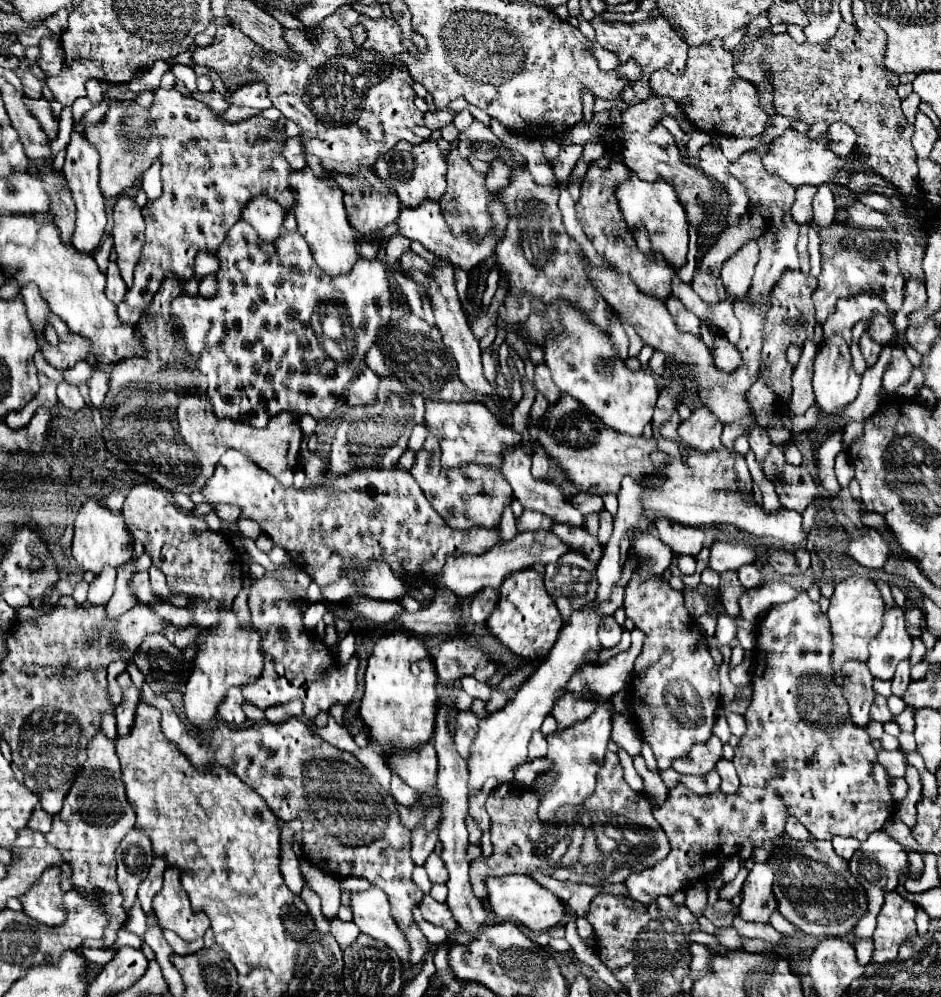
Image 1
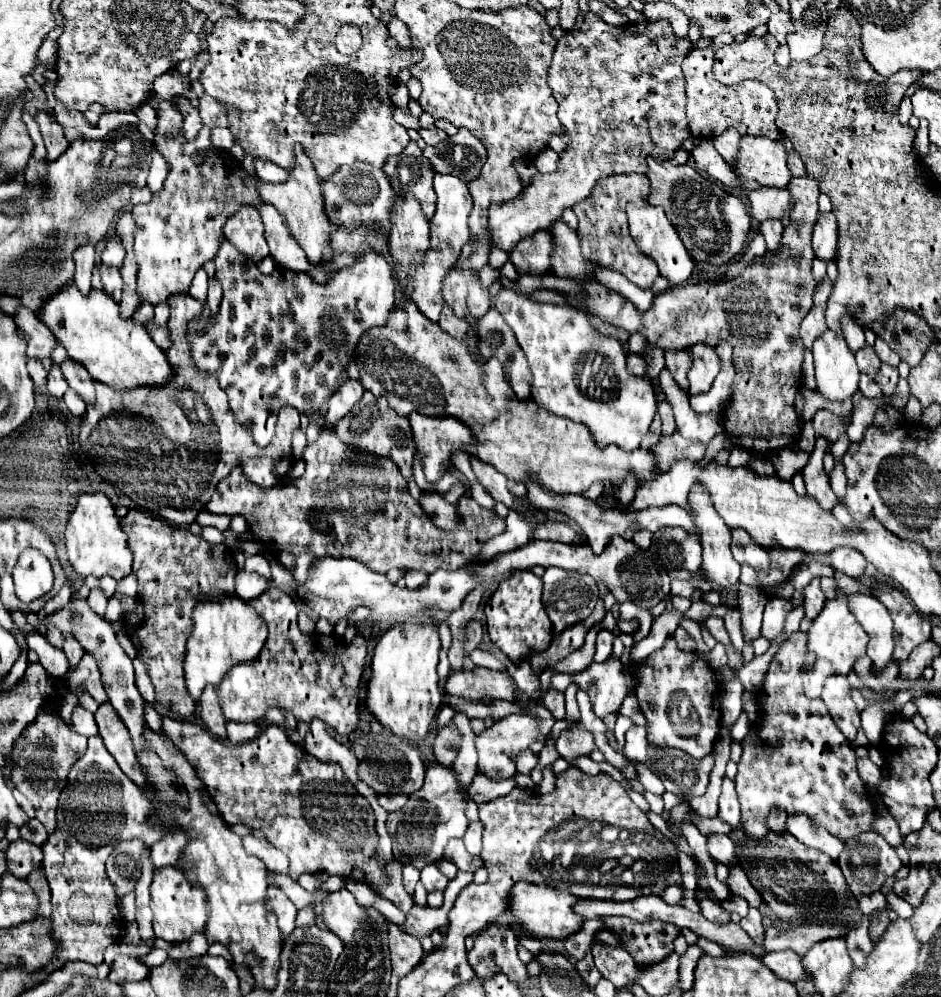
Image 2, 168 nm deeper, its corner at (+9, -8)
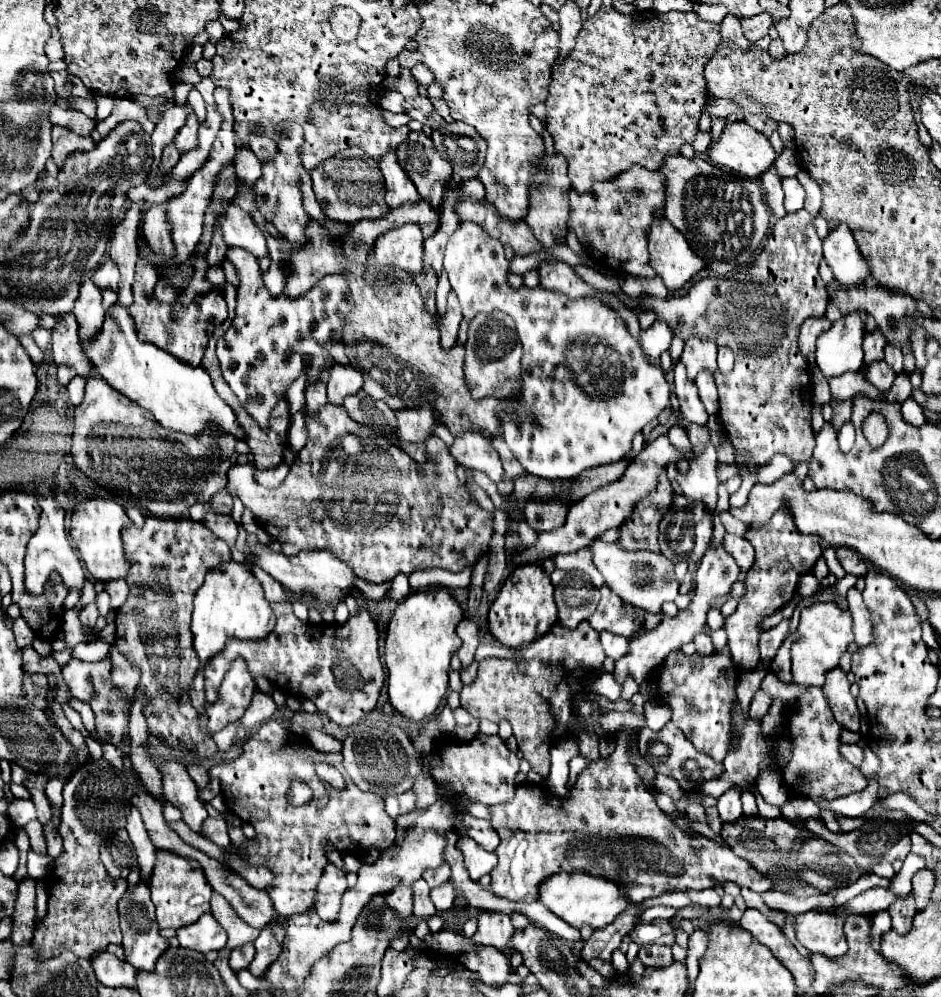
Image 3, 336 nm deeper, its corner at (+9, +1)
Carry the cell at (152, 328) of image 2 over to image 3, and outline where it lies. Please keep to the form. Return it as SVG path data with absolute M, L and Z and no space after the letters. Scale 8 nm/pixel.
M139 253L137 259L137 273L135 273L135 281L133 281L133 303L127 307L131 317L135 319L137 331L141 335L143 341L149 341L153 345L157 345L163 351L169 351L171 355L175 355L177 359L183 359L185 363L191 365L199 365L207 339L213 333L213 329L225 321L227 317L227 305L223 295L213 289L207 295L197 297L189 307L181 307L181 309L171 309L171 307L161 307L155 297L153 297L153 287L155 287L157 279L155 279L155 269L149 263L149 259Z

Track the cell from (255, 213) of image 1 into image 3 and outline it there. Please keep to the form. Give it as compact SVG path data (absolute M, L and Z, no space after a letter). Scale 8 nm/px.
M231 203L225 211L223 223L223 239L227 245L237 245L247 251L251 251L255 257L267 255L267 243L259 227L253 223L251 215L243 209L239 209L235 203Z

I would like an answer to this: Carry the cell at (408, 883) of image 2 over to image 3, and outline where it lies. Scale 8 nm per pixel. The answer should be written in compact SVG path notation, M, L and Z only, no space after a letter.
M399 883L387 895L387 905L395 907L395 911L403 911L403 915L411 915L411 911L413 911L413 887Z

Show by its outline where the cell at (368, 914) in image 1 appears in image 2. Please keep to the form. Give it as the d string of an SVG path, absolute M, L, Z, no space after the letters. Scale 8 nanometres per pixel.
M341 888L339 892L333 892L323 900L321 918L323 924L347 944L353 940L357 922L365 920L365 910L355 902L349 890Z

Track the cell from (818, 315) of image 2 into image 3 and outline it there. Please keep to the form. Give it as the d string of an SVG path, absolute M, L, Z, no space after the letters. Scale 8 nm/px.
M811 317L801 325L799 333L799 349L809 365L815 363L815 339L831 327L831 321L827 317Z

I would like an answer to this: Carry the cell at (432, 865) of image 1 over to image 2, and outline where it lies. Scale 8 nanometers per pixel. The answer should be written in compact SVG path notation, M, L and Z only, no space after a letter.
M431 864L431 866L425 866L425 868L421 870L421 882L423 882L423 886L427 888L427 892L445 890L447 884L449 884L447 876L441 874L441 870L439 870L437 866L433 866L433 864Z

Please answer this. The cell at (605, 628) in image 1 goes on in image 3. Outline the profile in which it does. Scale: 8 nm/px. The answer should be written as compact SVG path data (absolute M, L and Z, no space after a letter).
M601 631L599 637L601 637L601 645L603 645L607 657L621 659L623 655L627 655L627 643L629 643L629 639L625 639L621 635L615 635L615 633L609 633L609 631Z

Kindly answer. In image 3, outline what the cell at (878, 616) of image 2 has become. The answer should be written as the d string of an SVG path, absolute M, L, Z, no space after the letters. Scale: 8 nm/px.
M849 589L847 593L847 601L849 601L849 611L853 613L853 633L855 633L855 643L859 647L865 647L869 643L873 643L873 619L871 619L871 611L867 609L861 591L859 589Z

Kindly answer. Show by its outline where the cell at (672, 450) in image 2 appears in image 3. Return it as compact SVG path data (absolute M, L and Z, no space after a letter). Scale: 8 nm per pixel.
M659 435L655 437L653 441L647 441L643 451L633 457L633 461L629 463L629 467L625 469L625 473L605 485L605 487L599 487L595 489L593 493L589 493L587 497L575 501L571 507L569 507L569 513L567 513L567 523L555 531L545 531L545 533L539 533L539 539L535 543L535 547L521 547L521 553L515 557L517 563L533 563L537 559L543 559L543 557L551 557L555 553L573 553L573 551L579 551L583 547L587 547L593 539L597 539L603 531L611 529L611 527L619 527L623 525L625 519L631 517L633 513L633 507L637 501L641 501L645 495L649 495L655 487L657 487L657 481L659 481L659 475L667 469L667 465L671 461L675 461L675 457L683 455L683 451L679 451L667 435Z

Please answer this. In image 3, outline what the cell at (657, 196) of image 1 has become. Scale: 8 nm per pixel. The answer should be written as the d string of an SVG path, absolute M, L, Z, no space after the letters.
M655 219L649 231L649 263L663 277L667 289L683 287L697 271L705 267L689 243L667 219Z

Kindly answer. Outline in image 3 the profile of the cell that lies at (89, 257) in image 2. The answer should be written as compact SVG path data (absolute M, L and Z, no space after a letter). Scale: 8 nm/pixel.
M85 279L81 283L73 313L79 323L81 339L91 339L95 335L95 331L99 331L99 327L103 323L103 315L105 315L105 309L101 305L101 291L95 287L95 283L91 279Z

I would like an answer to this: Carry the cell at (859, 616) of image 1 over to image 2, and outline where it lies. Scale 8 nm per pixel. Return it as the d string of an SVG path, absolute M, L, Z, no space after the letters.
M837 594L833 600L827 600L823 610L811 622L811 628L807 632L807 648L811 652L815 652L815 662L801 667L805 695L809 698L820 698L822 682L827 676L849 674L855 660L865 654L867 640L869 640L869 636L863 632L861 624L855 620L855 616L849 610L849 598L845 594Z

